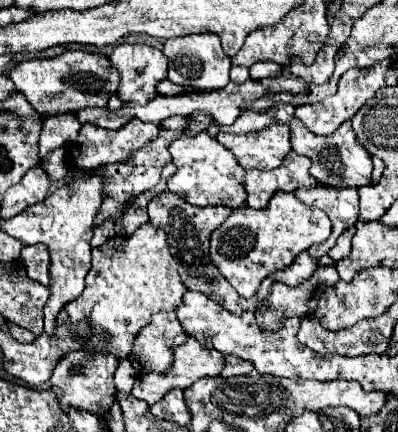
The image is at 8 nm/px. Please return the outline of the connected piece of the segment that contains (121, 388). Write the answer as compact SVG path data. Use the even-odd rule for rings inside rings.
M121 361L121 365L115 371L115 387L119 393L131 393L135 381L135 369L129 361Z

